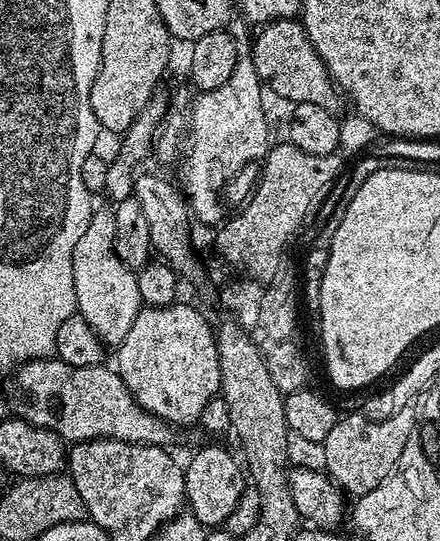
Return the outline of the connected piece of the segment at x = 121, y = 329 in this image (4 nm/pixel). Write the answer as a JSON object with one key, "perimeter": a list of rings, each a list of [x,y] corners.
{"perimeter":[[[101,209],[94,210],[91,221],[87,225],[87,229],[83,229],[83,237],[79,237],[75,241],[75,253],[73,254],[73,276],[75,277],[75,301],[77,302],[76,314],[83,317],[83,321],[87,321],[87,325],[91,325],[91,329],[95,329],[95,333],[105,344],[106,348],[115,349],[123,341],[123,337],[127,337],[127,333],[131,329],[131,325],[135,325],[135,317],[139,317],[141,308],[143,306],[141,298],[139,297],[139,281],[137,280],[137,271],[123,265],[123,261],[119,261],[119,257],[115,251],[115,217],[112,210]]]}

